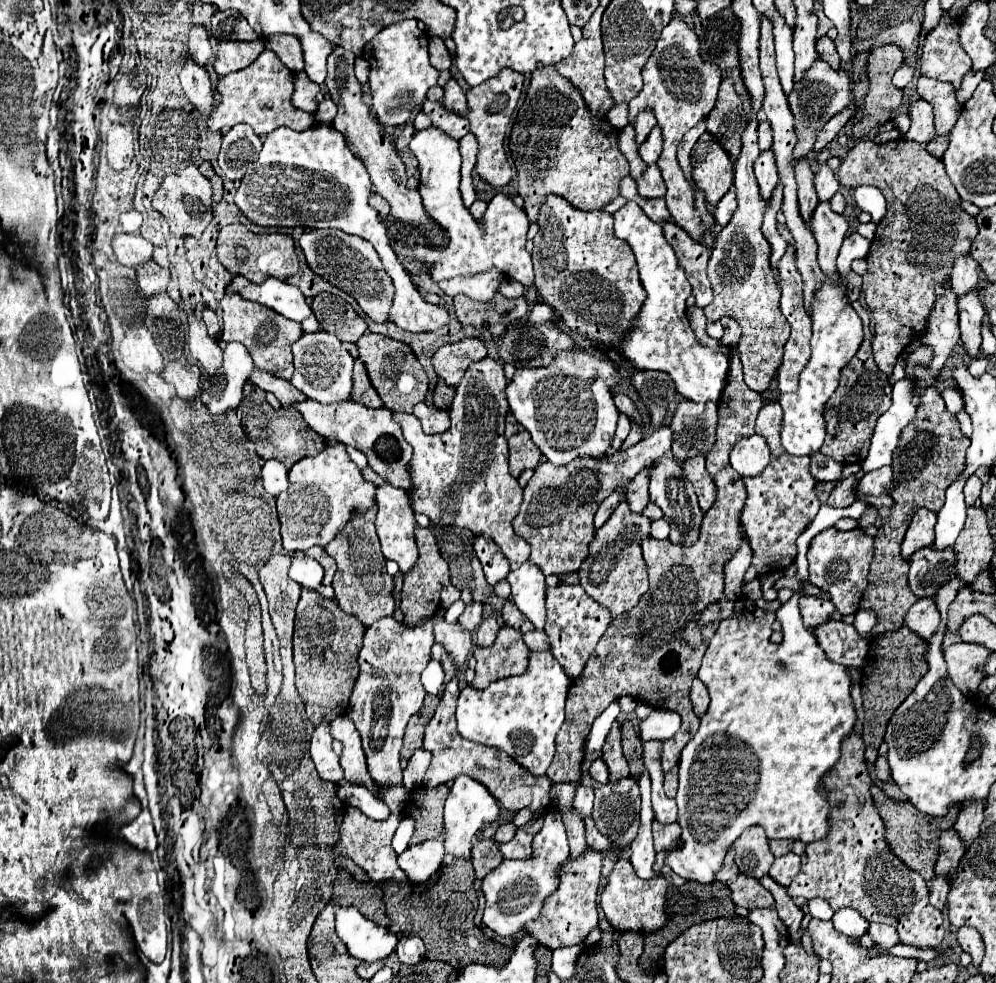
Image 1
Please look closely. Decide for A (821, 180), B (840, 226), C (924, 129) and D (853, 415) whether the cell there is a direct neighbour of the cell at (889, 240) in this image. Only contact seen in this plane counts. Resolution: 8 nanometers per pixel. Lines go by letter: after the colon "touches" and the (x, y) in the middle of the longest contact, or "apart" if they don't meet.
A: touches (837, 178)
B: apart
C: touches (915, 140)
D: touches (874, 359)

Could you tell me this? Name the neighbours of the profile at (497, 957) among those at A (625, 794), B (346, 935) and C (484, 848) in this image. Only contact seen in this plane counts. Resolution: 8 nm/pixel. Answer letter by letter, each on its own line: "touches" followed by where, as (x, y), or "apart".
A: apart
B: touches (392, 932)
C: touches (473, 870)

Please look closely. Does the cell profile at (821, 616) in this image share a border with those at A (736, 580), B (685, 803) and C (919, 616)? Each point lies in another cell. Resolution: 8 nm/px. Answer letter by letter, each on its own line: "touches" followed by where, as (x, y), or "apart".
A: apart
B: touches (800, 614)
C: apart

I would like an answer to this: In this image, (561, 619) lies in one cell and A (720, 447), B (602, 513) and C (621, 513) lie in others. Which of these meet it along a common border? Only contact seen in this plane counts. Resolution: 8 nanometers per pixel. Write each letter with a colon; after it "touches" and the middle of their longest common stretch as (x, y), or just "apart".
A: touches (592, 651)
B: apart
C: touches (596, 600)

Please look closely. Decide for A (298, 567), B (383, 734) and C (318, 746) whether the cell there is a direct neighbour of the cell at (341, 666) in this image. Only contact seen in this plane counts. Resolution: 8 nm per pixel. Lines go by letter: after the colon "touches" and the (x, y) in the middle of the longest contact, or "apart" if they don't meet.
A: touches (309, 588)
B: touches (358, 671)
C: touches (322, 722)

